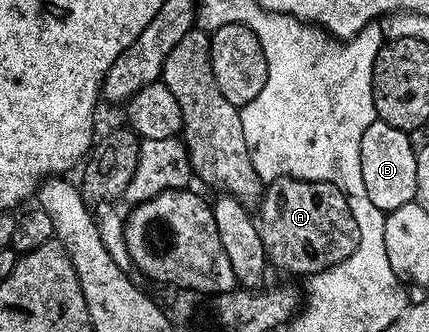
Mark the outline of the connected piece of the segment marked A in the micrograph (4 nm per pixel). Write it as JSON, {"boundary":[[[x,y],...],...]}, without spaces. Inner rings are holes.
{"boundary":[[[281,176],[269,181],[260,197],[262,205],[256,211],[256,223],[267,261],[275,269],[299,272],[302,278],[309,278],[316,272],[344,262],[344,258],[348,258],[358,248],[358,217],[351,201],[349,204],[346,200],[349,200],[347,193],[326,180],[297,180],[291,176]]]}

